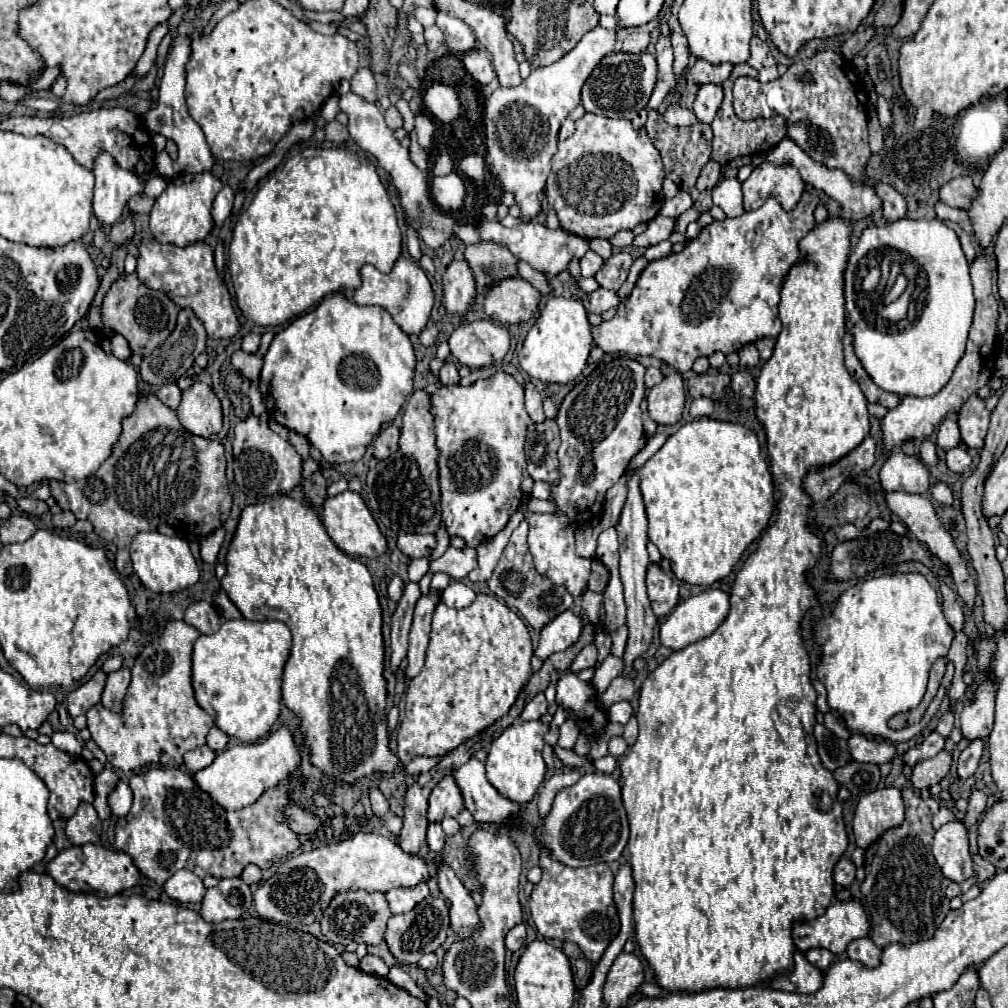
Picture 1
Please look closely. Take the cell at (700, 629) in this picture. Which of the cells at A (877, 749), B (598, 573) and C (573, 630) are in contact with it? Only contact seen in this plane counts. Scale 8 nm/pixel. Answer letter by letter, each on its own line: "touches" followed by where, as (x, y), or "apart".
A: apart
B: apart
C: apart

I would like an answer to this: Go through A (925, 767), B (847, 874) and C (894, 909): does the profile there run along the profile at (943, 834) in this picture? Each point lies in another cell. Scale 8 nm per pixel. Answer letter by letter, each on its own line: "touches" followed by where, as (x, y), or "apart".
A: apart
B: apart
C: touches (941, 868)

